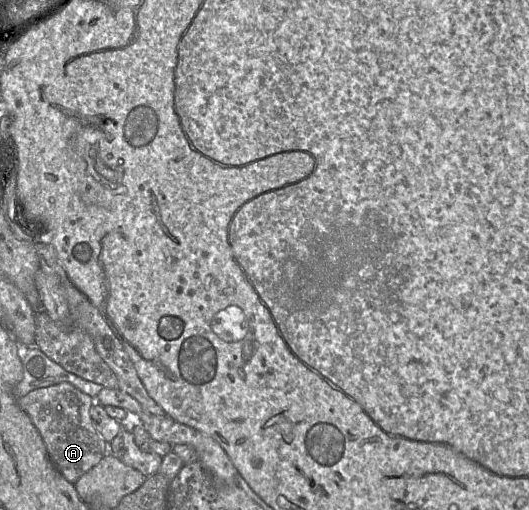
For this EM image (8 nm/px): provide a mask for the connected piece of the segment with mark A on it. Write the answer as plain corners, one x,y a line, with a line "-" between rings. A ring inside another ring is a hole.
67,382
35,389
18,399
19,407
39,431
51,462
72,484
106,455
108,443
97,433
90,416
94,402
91,396

